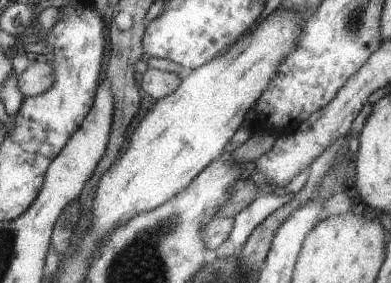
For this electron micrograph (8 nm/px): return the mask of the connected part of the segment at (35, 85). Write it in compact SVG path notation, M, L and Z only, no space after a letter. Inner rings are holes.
M34 58L18 78L18 87L26 96L39 96L54 85L55 73L50 62L37 62Z

